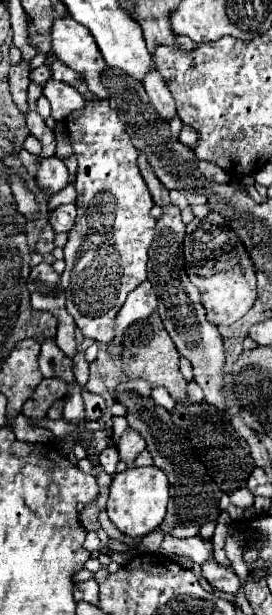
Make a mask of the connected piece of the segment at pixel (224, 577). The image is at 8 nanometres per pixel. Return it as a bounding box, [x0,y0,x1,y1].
[202,562,242,594]

